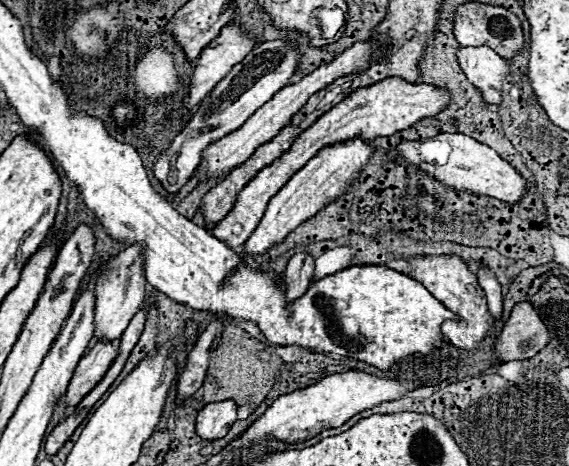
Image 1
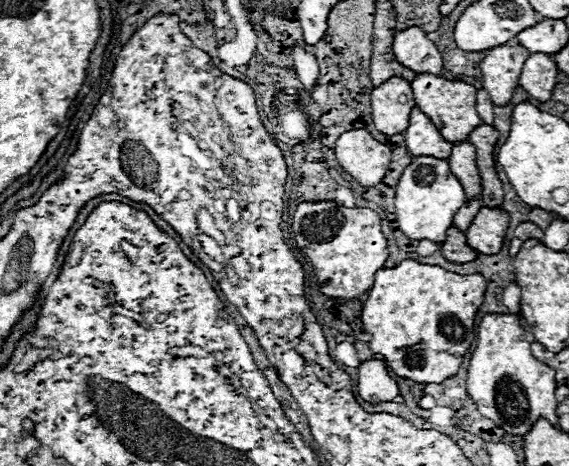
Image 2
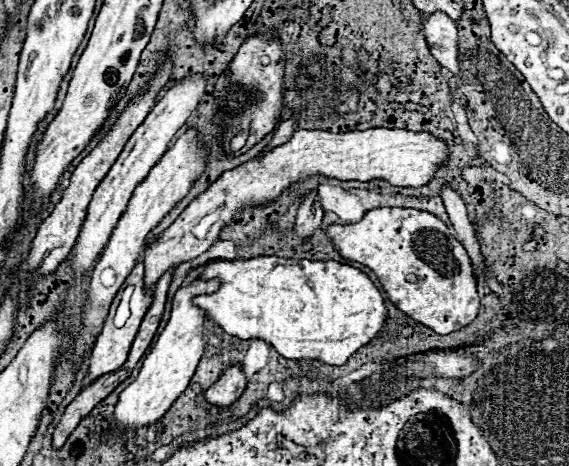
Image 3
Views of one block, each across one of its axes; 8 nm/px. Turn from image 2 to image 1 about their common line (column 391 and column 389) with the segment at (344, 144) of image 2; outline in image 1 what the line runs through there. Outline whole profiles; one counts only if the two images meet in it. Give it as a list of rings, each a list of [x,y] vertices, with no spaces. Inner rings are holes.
[[[446,132],[434,138],[424,138],[424,140],[414,140],[414,142],[406,140],[390,148],[386,156],[390,158],[398,156],[404,162],[426,172],[428,176],[436,178],[444,188],[454,188],[458,192],[470,192],[476,196],[492,196],[502,202],[516,204],[526,190],[526,180],[504,158],[500,158],[490,146],[480,144],[474,138],[460,132],[454,132],[454,134]]]

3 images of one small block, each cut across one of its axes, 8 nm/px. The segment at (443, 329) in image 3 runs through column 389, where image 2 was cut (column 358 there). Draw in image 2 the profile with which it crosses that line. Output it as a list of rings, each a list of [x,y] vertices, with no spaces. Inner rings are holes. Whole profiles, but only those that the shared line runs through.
[[[334,200],[300,202],[292,216],[292,232],[314,266],[320,292],[332,298],[358,298],[368,292],[376,270],[384,268],[388,260],[380,218],[370,208],[346,208]]]

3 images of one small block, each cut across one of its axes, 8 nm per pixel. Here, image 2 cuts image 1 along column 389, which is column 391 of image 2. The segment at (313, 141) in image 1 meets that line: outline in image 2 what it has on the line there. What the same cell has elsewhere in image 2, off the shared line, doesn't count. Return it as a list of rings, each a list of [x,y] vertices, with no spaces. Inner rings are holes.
[[[390,78],[372,90],[372,120],[378,132],[386,136],[400,134],[408,128],[414,104],[412,86],[404,78]]]

